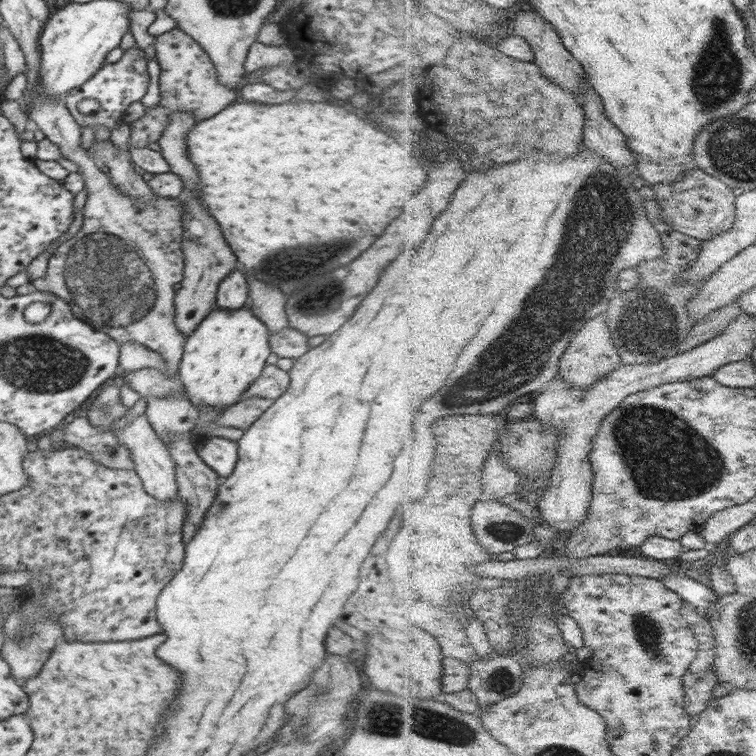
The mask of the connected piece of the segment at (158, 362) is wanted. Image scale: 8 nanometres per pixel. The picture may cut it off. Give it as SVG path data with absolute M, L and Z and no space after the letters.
M125 342L119 345L119 367L121 371L127 372L155 367L164 373L167 370L167 362L162 358L162 355L141 344Z

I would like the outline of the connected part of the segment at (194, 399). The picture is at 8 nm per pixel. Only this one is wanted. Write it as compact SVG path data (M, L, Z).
M247 305L210 312L185 340L176 374L190 402L198 407L204 405L226 410L241 400L243 392L266 366L266 358L271 353L269 335L268 327Z

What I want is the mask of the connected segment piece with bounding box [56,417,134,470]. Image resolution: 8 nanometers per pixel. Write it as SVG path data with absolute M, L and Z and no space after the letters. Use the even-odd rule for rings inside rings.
M86 417L68 418L56 427L64 432L63 440L69 446L74 446L90 452L92 460L108 468L134 470L134 463L130 459L130 451L120 444L114 431L102 432L94 428Z

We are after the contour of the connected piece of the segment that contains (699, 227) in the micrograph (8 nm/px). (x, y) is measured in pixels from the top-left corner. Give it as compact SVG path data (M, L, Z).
M700 167L686 173L677 181L660 183L654 187L657 201L662 205L665 219L676 230L694 235L700 240L710 240L733 229L736 224L737 196L733 188L721 178Z

